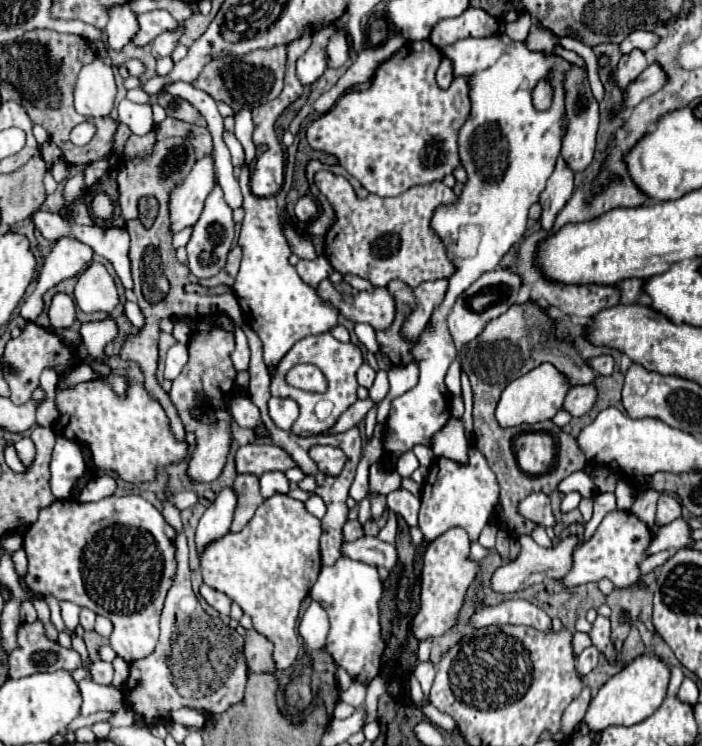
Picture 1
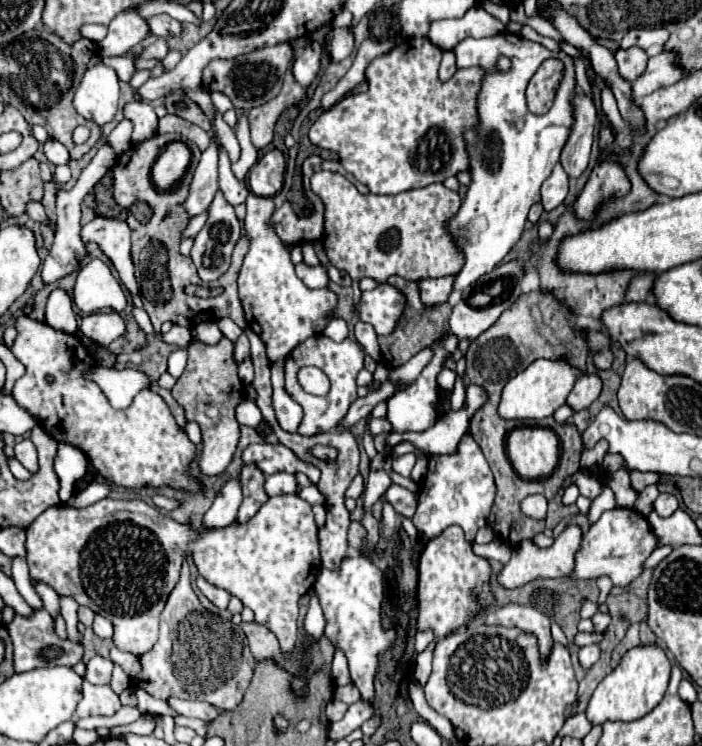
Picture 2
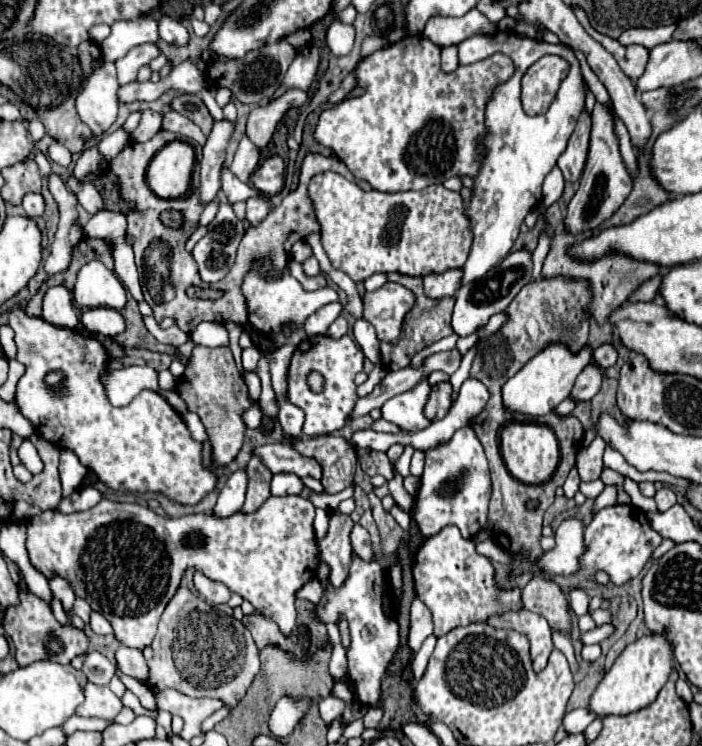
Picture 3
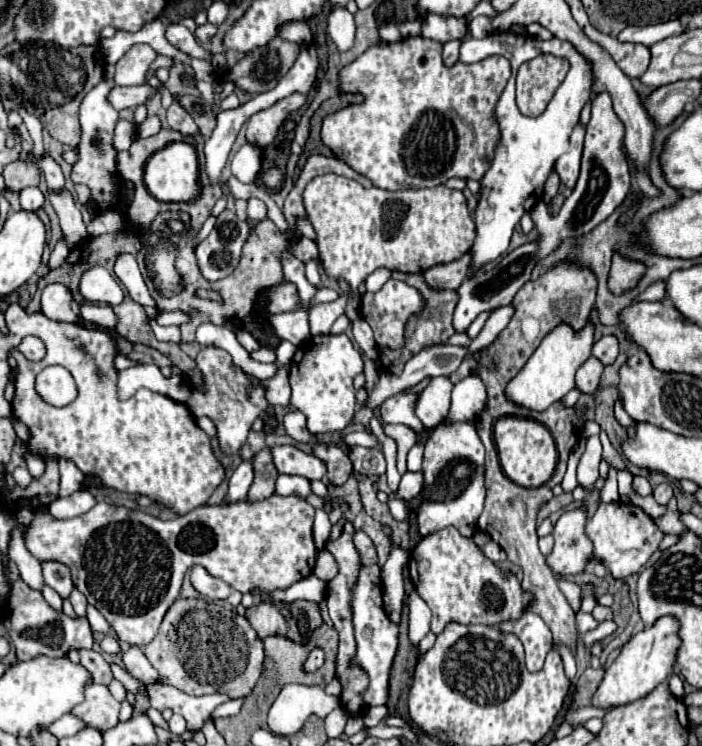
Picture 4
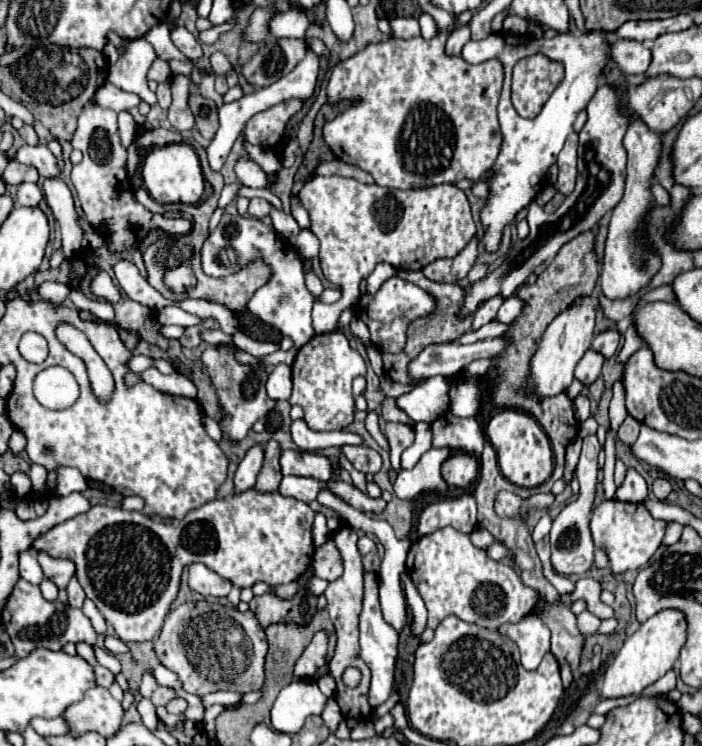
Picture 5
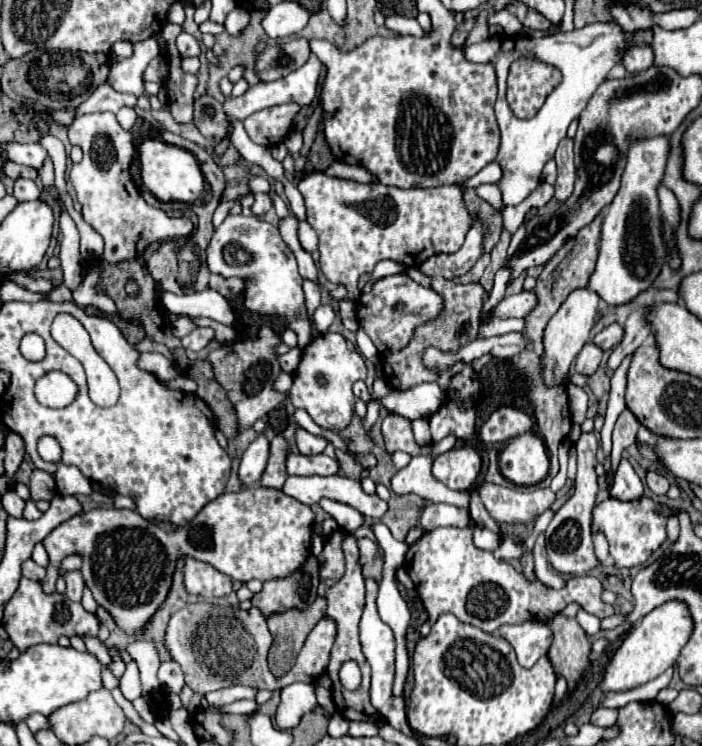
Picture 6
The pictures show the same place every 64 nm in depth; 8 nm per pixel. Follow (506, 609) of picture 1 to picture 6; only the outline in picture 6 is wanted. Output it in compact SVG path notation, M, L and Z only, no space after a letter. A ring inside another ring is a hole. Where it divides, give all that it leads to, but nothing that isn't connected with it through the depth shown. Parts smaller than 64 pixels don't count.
M526 622L516 626L506 624L498 628L498 634L508 640L518 656L520 666L524 668L530 668L540 656L546 656L552 644L552 630L546 624L538 622Z

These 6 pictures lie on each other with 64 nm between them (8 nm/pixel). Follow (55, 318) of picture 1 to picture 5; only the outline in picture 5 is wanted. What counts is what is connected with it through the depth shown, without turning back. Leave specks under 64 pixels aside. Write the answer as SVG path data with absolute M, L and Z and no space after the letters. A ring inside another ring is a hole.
M42 282L42 284L36 288L36 292L38 292L46 302L60 304L60 302L68 296L70 288L64 286L64 284L58 284L58 282Z

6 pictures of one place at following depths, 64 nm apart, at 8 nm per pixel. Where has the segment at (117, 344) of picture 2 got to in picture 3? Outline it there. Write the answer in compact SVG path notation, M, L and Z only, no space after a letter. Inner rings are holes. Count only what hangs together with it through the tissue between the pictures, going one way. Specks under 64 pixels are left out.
M128 298L126 306L120 310L120 314L124 316L124 322L126 322L126 330L122 334L116 336L116 342L122 344L124 348L148 348L148 350L156 350L156 352L164 352L164 354L170 354L170 356L176 356L180 358L184 364L188 364L190 360L176 348L176 346L164 346L164 344L158 344L154 340L154 336L146 330L144 322L142 322L142 314L138 310L138 302Z

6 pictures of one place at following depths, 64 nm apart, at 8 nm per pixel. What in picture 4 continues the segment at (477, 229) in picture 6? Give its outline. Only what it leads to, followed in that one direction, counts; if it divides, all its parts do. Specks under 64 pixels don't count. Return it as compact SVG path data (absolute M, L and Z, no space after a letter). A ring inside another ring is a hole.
M466 252L462 258L458 258L454 262L436 264L436 266L428 268L424 272L424 278L426 278L426 282L432 288L438 288L438 290L458 290L462 280L468 276L470 260L472 260L472 252Z

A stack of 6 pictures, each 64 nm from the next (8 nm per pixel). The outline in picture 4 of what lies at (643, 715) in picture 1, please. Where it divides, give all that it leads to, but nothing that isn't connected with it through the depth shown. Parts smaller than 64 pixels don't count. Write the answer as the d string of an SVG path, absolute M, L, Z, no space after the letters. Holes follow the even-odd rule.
M662 616L652 626L646 626L642 632L634 634L620 650L618 658L606 668L604 678L592 698L592 704L598 708L614 708L618 704L634 702L650 694L658 684L662 684L674 668L678 648L682 644L678 636L678 620L674 616Z

